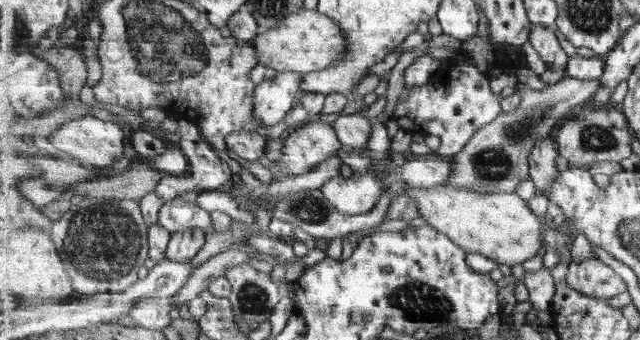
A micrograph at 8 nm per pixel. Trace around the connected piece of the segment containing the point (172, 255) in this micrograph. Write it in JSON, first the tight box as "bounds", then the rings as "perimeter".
{"bounds":[167,228,207,263],"perimeter":[[[194,228],[186,231],[178,231],[171,234],[167,259],[186,263],[193,260],[207,242],[207,235],[204,229]]]}

